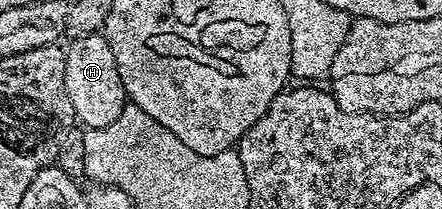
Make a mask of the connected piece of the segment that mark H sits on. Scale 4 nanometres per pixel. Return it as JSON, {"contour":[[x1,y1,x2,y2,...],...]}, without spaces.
{"contour":[[103,33,83,34,75,37,67,47,66,74,71,103,77,121,87,129,105,130,122,115,128,104,126,85,118,65,118,57]]}

